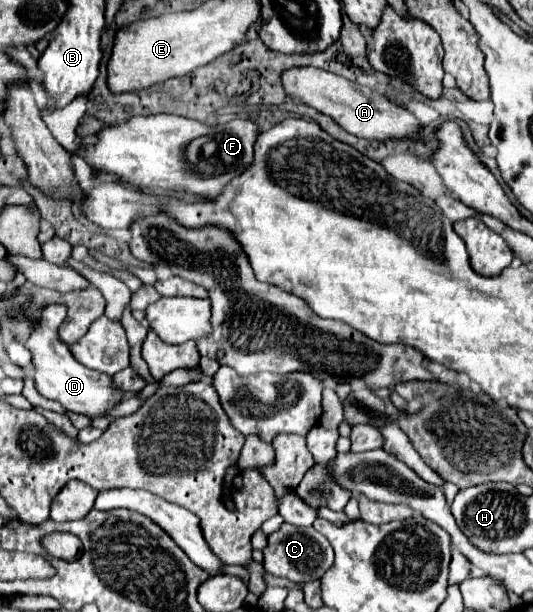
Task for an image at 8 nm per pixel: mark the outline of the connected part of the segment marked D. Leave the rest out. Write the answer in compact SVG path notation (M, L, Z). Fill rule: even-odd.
M50 304L40 310L40 316L34 324L32 334L26 340L26 348L32 352L32 364L34 364L34 382L36 390L48 398L60 402L66 410L86 414L90 418L104 416L112 406L116 406L124 392L118 392L112 388L112 378L106 378L106 374L98 374L96 370L90 370L76 362L76 358L70 354L68 344L64 344L58 336L58 328L66 318L66 306L64 304Z

